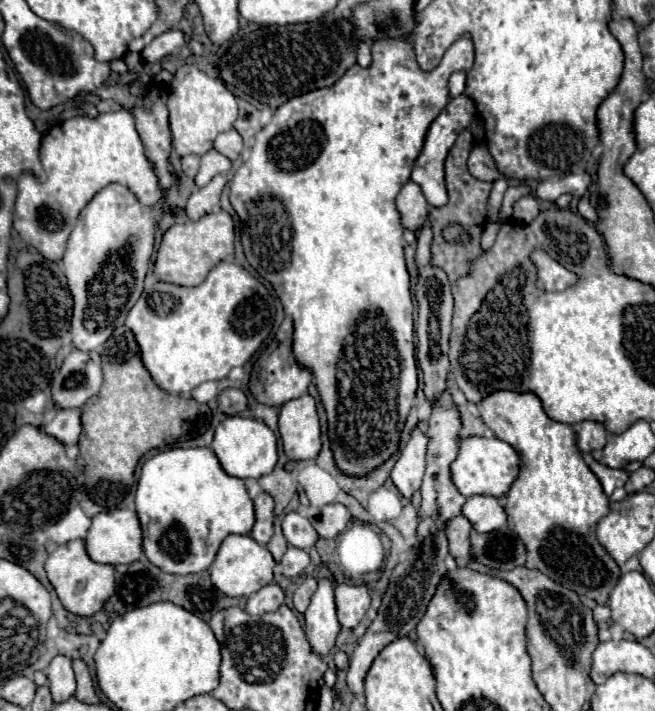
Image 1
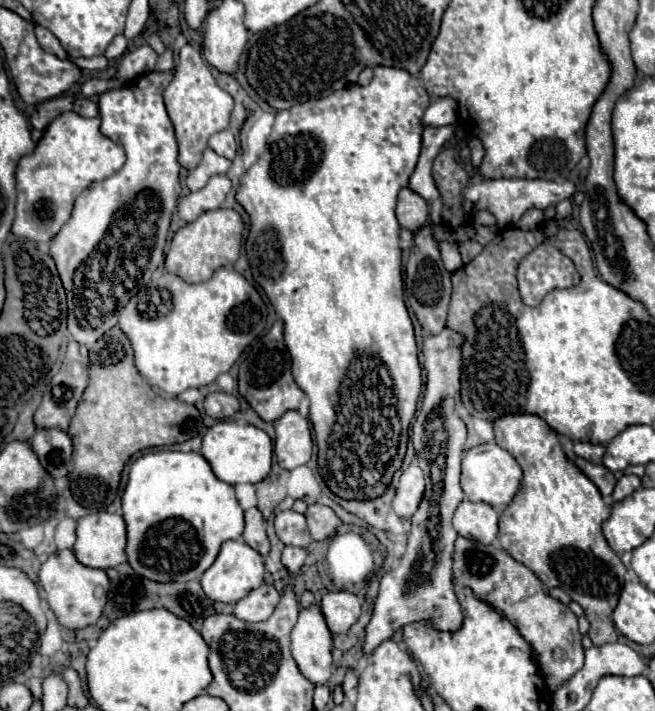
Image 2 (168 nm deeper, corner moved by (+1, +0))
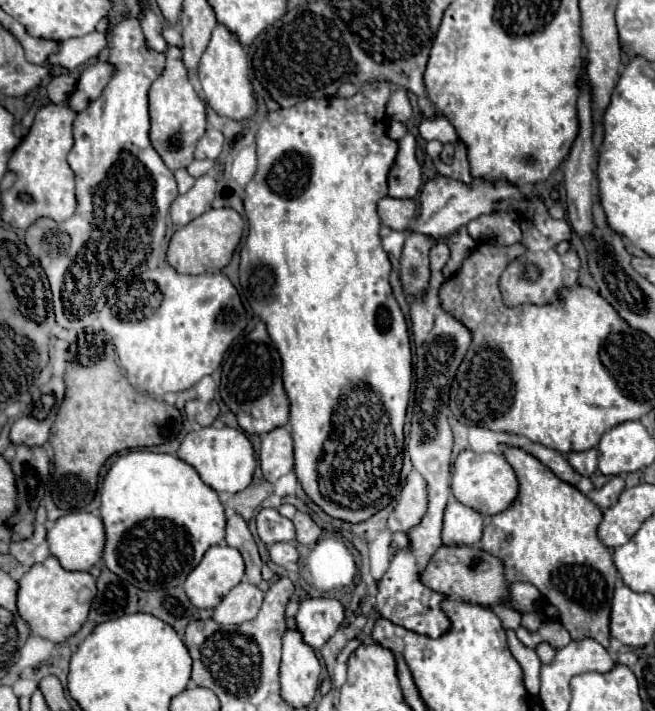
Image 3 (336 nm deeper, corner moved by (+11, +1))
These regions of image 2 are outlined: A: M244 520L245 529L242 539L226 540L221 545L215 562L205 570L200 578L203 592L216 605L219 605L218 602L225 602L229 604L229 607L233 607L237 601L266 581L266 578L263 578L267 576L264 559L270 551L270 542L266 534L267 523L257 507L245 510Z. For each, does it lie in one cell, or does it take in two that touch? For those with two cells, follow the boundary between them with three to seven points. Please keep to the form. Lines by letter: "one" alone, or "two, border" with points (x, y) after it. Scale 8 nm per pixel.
A: two, border (241, 539), (253, 548), (264, 558)

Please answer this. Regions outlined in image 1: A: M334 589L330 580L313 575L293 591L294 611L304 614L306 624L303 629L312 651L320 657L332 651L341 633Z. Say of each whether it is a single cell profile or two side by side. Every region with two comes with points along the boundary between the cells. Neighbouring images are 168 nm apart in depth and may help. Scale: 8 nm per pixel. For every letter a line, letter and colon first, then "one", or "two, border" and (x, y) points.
A: two, border (317, 576), (316, 588), (303, 612)

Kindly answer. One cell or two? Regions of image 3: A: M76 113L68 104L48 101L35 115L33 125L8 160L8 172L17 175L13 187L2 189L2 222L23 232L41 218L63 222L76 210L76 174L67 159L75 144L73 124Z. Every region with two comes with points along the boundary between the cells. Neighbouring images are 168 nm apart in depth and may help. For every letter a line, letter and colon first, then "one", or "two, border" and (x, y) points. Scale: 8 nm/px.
A: one

